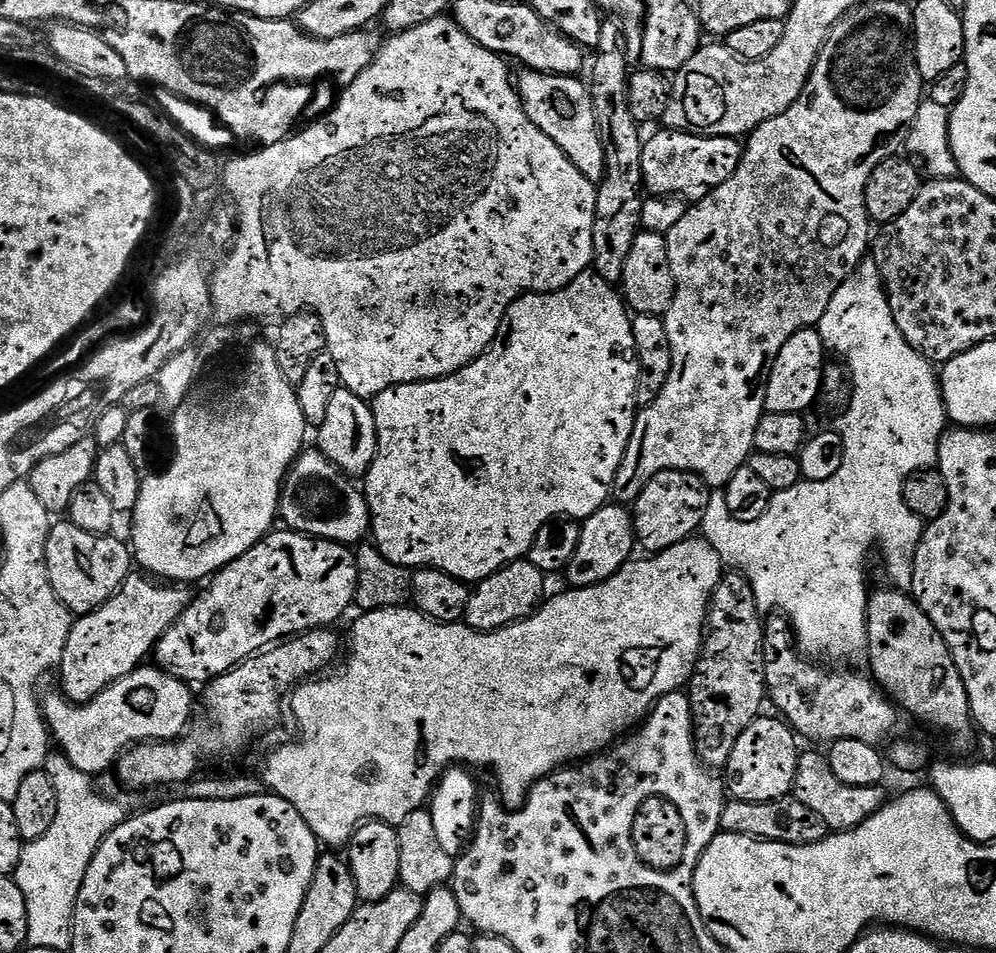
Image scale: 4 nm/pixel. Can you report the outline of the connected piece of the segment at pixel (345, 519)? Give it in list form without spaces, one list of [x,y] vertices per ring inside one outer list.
[[[319,450],[301,452],[280,487],[278,516],[282,524],[284,520],[283,527],[303,532],[306,536],[315,536],[317,540],[359,545],[369,535],[370,517],[363,491],[352,484],[355,484],[353,477],[338,471]]]

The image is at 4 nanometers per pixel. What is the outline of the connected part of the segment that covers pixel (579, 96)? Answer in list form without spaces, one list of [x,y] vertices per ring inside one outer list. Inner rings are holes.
[[[524,70],[521,73],[521,76],[518,76],[518,91],[524,112],[530,118],[530,122],[534,122],[534,126],[538,126],[538,130],[542,130],[542,134],[546,134],[546,138],[553,140],[562,150],[562,154],[566,154],[566,158],[570,158],[570,162],[574,162],[574,166],[578,166],[578,170],[582,170],[586,179],[593,182],[603,180],[604,151],[602,150],[600,135],[596,129],[589,85],[585,81],[583,84],[583,79],[574,76],[555,76],[549,72],[534,72],[531,70]]]

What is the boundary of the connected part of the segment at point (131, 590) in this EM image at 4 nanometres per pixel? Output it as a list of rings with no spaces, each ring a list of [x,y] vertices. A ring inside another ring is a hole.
[[[133,574],[98,610],[88,612],[73,623],[66,650],[58,665],[59,691],[72,704],[90,702],[114,682],[129,676],[153,655],[157,642],[178,622],[194,596],[187,587],[161,582],[148,574]]]

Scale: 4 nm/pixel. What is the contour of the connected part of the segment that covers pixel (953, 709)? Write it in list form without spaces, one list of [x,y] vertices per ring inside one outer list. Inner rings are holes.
[[[887,586],[881,592],[873,591],[868,600],[868,646],[866,649],[866,657],[868,656],[868,664],[870,675],[877,685],[882,689],[885,696],[896,705],[901,713],[913,716],[916,720],[925,720],[932,728],[937,728],[940,732],[952,736],[952,740],[956,744],[968,744],[972,740],[972,732],[974,733],[974,725],[972,722],[972,711],[970,710],[970,698],[966,694],[966,686],[962,682],[962,674],[958,674],[958,666],[954,662],[954,658],[950,654],[950,646],[946,642],[946,638],[942,638],[942,634],[938,630],[938,626],[934,626],[934,622],[930,622],[930,618],[926,618],[926,614],[922,610],[922,606],[918,606],[916,601],[912,599],[907,591],[897,590],[895,587]]]

